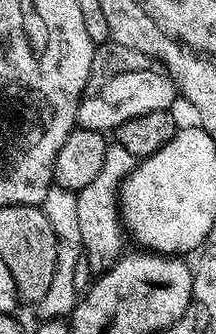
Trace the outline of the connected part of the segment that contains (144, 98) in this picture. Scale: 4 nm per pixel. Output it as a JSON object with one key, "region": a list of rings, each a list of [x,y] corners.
{"region":[[[156,67],[129,71],[110,79],[97,94],[85,96],[78,107],[77,126],[81,129],[98,131],[105,135],[111,134],[122,123],[134,119],[138,115],[146,115],[150,111],[171,110],[172,104],[178,101],[178,85],[164,73],[159,73]]]}

